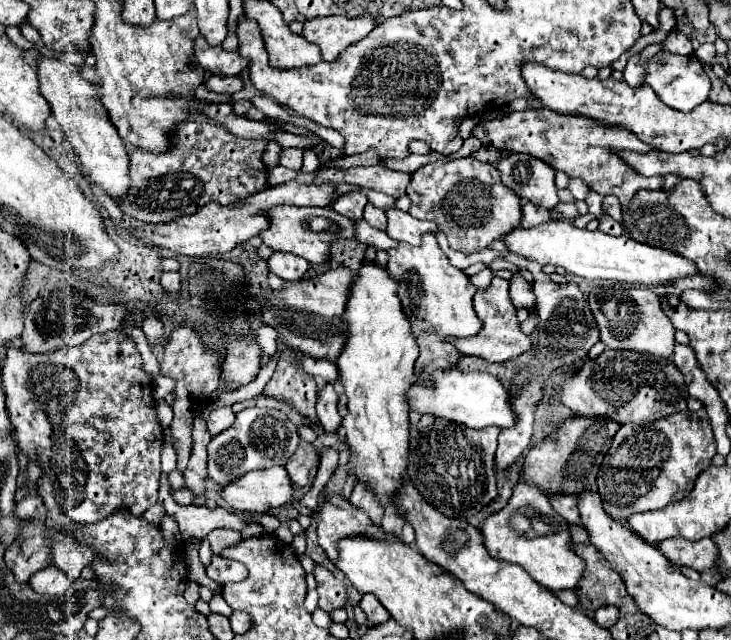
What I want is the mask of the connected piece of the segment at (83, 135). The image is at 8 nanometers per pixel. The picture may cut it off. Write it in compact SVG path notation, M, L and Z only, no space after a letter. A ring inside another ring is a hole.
M46 55L40 59L38 75L40 75L40 93L50 103L56 121L62 125L64 135L78 153L78 161L86 179L98 185L110 199L122 203L126 193L130 193L128 149L124 141L118 137L114 125L110 125L106 109L102 109L102 105L98 103L96 87L90 81L82 79L78 67L66 65L58 59L50 59Z

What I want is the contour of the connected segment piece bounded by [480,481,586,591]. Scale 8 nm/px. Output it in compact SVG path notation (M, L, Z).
M518 481L518 485L514 487L514 495L510 497L508 505L504 509L500 509L498 513L490 515L488 519L484 519L480 525L488 553L496 559L504 559L504 561L522 565L536 583L540 583L542 587L546 587L550 591L576 589L578 581L582 579L582 567L586 567L586 563L582 563L580 557L574 553L574 541L570 535L570 525L562 517L552 515L552 517L548 517L548 521L556 527L554 533L544 535L544 537L534 537L534 539L520 537L512 527L512 515L520 509L522 511L526 511L526 509L552 509L552 505L536 487L528 487L522 481Z

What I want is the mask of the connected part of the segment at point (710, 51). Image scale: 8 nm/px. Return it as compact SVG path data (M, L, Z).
M704 43L704 45L700 45L700 47L694 51L694 55L696 55L702 63L712 63L712 59L714 59L714 43Z

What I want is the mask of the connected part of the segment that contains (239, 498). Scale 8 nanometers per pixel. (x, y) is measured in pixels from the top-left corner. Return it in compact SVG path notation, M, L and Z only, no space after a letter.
M270 467L270 469L258 469L252 473L246 473L238 481L234 481L232 485L224 487L222 497L228 505L232 505L236 509L250 511L250 513L268 513L270 509L288 505L292 501L292 491L294 491L294 485L290 485L290 475L286 473L286 469L284 467Z

